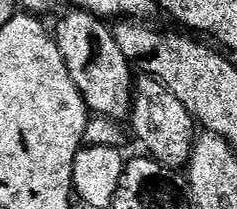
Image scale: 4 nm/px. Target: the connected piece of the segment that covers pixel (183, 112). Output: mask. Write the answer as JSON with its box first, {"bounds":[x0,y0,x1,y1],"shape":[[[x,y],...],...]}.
{"bounds":[133,75,197,167],"shape":[[[143,75],[138,78],[137,92],[133,102],[133,122],[139,129],[143,129],[143,141],[147,144],[146,152],[162,165],[172,167],[186,166],[191,160],[191,153],[195,150],[197,140],[197,122],[187,110],[185,103],[173,95],[157,78]]]}

